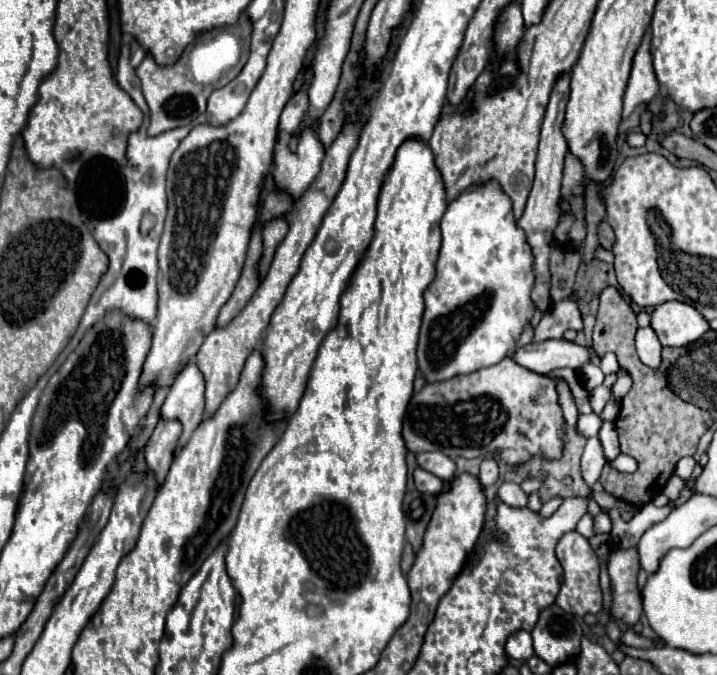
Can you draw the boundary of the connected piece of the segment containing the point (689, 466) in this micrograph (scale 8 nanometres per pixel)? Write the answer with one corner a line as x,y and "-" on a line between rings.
687,456
687,458
681,458
681,460
679,460
679,464
677,464
677,470
675,470
675,474
677,474
679,478
687,480
687,478
691,476
691,472
693,472
695,464
697,464
697,462
695,462
691,456

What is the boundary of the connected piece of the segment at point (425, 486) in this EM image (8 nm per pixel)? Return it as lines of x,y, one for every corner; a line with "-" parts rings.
417,468
413,472
413,482
415,482
415,488
419,492
429,492
433,496
437,496
437,494
441,494
441,492
447,490
447,482
445,480
433,476
431,472
425,472
423,468

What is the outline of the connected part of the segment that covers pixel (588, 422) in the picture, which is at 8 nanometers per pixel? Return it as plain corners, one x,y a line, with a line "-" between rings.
579,414
577,418
577,434
589,438
589,436
597,436
601,430
603,420
599,418
599,414

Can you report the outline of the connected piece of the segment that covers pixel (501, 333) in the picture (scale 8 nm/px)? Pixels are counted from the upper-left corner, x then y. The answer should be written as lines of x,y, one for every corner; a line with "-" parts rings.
497,180
471,186
453,198
441,218
441,232
443,246
437,260
437,276
423,292
425,312
417,348
419,368
427,382
447,380
451,374
469,374
499,364
515,350
521,332
529,326
535,314
535,302
531,300
531,288
535,284
533,252
525,232
517,226
511,198
503,192

